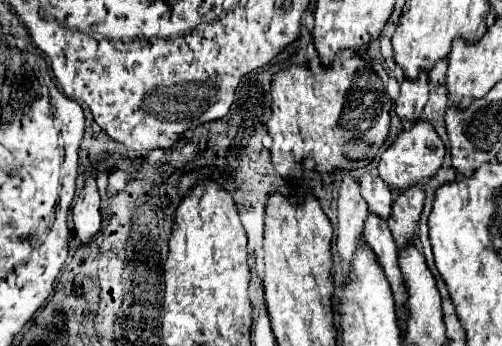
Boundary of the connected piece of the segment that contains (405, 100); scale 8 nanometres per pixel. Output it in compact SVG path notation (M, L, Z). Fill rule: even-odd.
M420 73L418 79L402 81L400 97L396 101L396 113L402 121L416 123L422 117L422 109L428 99L428 75Z

